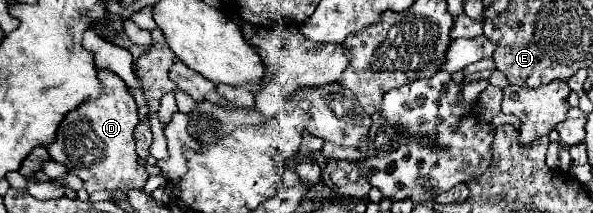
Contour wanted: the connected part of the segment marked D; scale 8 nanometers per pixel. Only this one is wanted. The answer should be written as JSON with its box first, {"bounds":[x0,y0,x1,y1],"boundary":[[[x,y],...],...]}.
{"bounds":[49,71,149,193],"boundary":[[[99,71],[99,81],[103,85],[103,93],[71,111],[57,129],[57,139],[49,145],[49,155],[53,161],[67,167],[69,173],[75,173],[87,193],[93,191],[129,191],[143,189],[149,173],[141,167],[135,153],[133,129],[139,123],[137,103],[127,89],[127,85],[109,71]]]}

